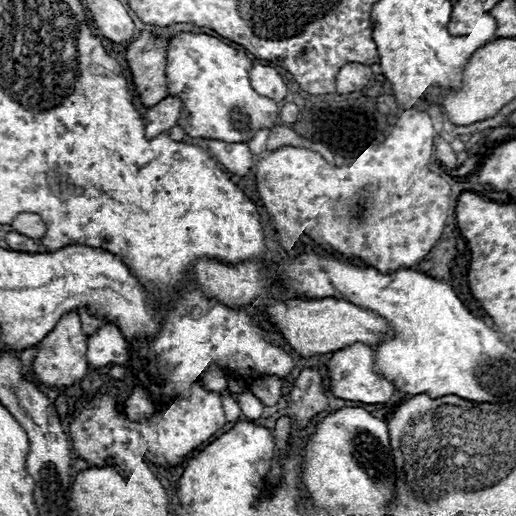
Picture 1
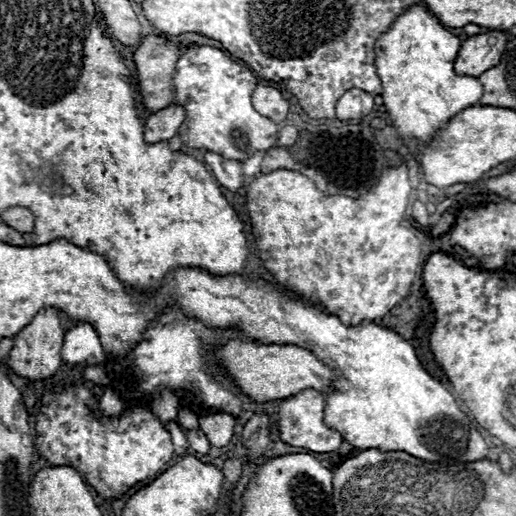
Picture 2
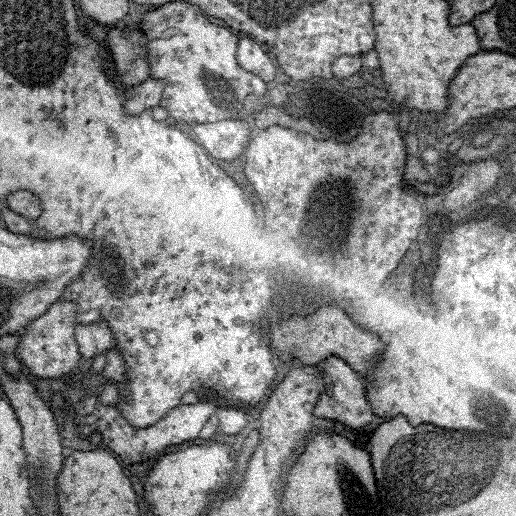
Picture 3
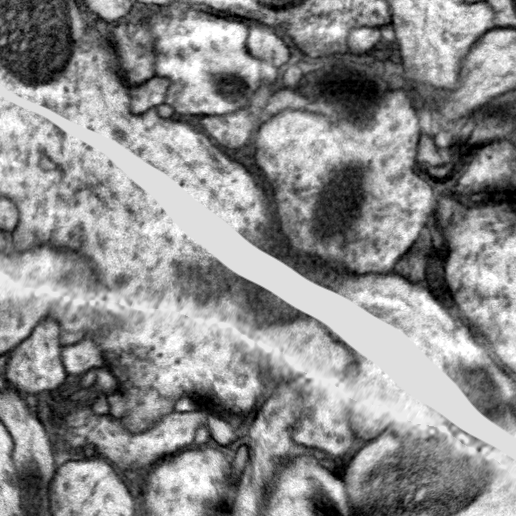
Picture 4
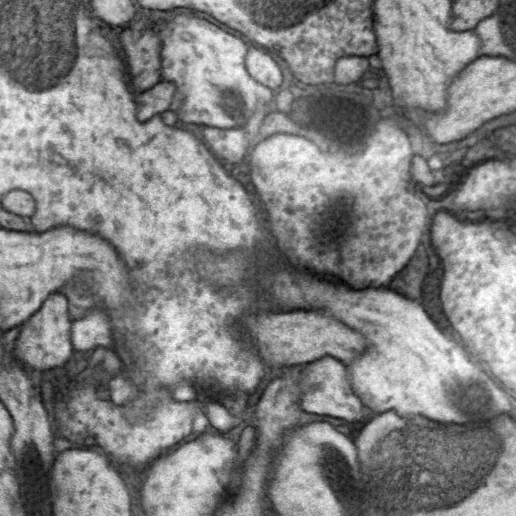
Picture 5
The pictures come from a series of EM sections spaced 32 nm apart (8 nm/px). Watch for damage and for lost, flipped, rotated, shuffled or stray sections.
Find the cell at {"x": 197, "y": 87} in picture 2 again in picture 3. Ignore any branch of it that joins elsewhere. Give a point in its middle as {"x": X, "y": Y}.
{"x": 204, "y": 84}

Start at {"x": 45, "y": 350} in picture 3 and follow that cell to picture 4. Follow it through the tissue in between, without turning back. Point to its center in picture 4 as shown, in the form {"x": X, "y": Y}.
{"x": 35, "y": 369}

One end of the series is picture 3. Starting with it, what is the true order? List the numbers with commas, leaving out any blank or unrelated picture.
3, 4, 5, 1, 2

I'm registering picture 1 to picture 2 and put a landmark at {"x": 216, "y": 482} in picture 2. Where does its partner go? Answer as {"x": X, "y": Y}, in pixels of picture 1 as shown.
{"x": 271, "y": 443}

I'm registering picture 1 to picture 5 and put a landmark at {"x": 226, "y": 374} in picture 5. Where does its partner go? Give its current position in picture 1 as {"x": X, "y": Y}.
{"x": 258, "y": 364}

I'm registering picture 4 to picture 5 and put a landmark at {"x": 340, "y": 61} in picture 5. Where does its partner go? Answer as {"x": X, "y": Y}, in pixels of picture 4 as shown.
{"x": 352, "y": 31}

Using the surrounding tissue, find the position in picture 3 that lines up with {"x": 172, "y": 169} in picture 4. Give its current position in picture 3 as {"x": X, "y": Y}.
{"x": 163, "y": 182}

